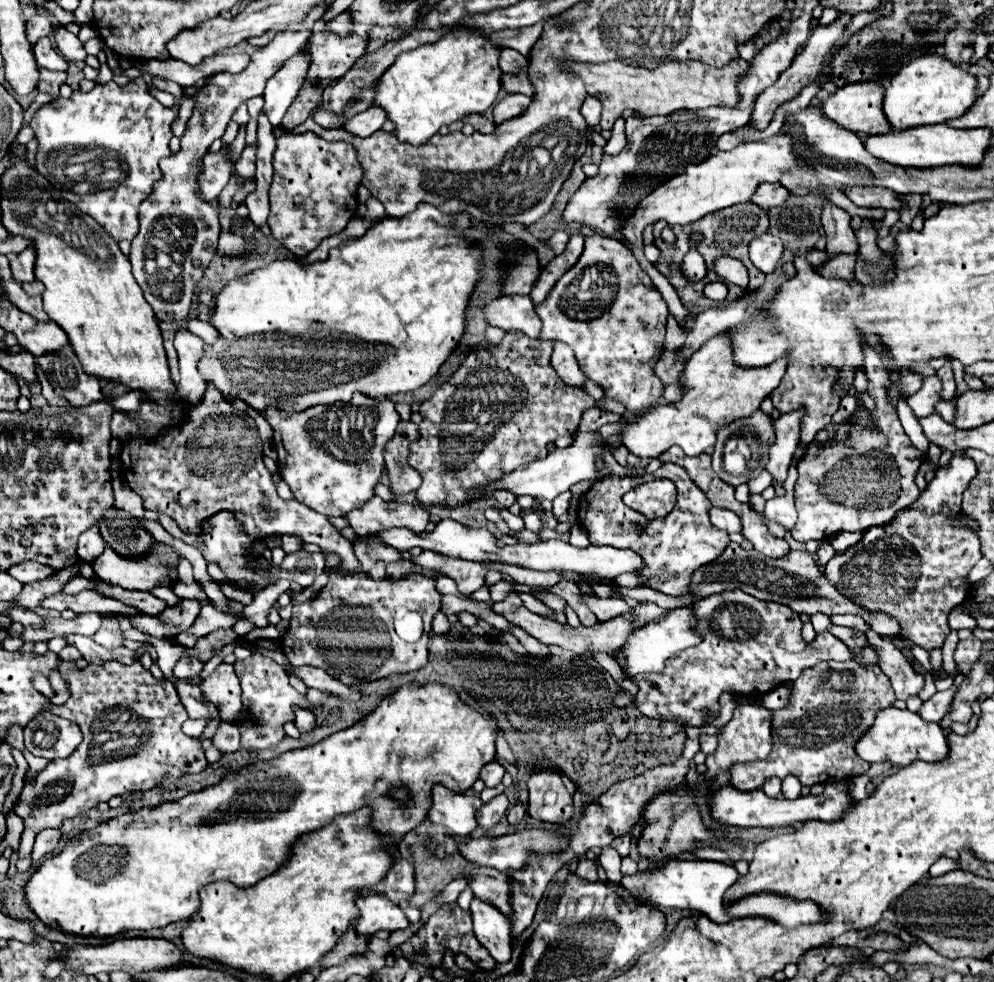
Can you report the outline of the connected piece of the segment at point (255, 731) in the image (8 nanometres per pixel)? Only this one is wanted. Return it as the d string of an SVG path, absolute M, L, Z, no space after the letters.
M252 654L246 660L238 660L234 664L236 676L240 678L242 686L242 712L234 720L240 728L242 742L240 746L244 750L264 750L276 746L280 740L284 740L284 724L294 720L294 708L306 708L310 712L316 712L322 708L322 704L310 702L304 694L296 692L288 684L288 674L284 672L282 666L278 666L272 658L264 654Z

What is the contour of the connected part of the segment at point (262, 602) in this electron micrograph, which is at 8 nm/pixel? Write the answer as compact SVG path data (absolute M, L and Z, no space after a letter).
M280 580L280 582L272 584L272 586L266 586L262 592L254 594L252 604L248 608L244 608L242 616L246 616L250 622L254 622L260 628L266 628L268 626L268 620L266 620L268 610L274 606L278 596L282 592L286 592L286 590L288 590L288 580Z

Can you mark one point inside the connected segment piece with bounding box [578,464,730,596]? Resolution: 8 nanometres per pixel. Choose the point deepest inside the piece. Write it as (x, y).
(671, 549)

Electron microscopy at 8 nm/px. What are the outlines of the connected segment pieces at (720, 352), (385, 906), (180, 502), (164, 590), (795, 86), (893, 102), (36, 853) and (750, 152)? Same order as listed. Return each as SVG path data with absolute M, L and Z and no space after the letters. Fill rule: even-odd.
M718 334L704 342L704 346L686 362L680 376L680 386L684 388L682 400L676 404L651 408L635 421L626 422L620 444L638 458L658 458L674 444L680 446L688 456L698 456L708 446L714 446L716 432L722 426L728 426L738 418L752 416L760 408L762 400L778 386L784 370L786 360L776 360L764 368L736 366L732 362L730 336Z
M368 894L358 896L358 920L356 920L356 932L362 936L374 936L376 932L394 932L406 928L410 922L406 914L390 902L384 894Z
M208 386L204 400L188 406L188 416L180 428L170 428L158 442L130 438L138 424L116 412L112 434L124 442L122 478L142 498L146 510L168 514L182 532L198 534L202 524L216 512L228 510L238 516L240 528L258 540L266 536L292 534L306 544L316 544L326 552L342 556L344 566L358 564L352 542L334 528L328 516L306 508L298 500L282 500L276 494L270 470L262 462L262 442L254 420L236 404L228 402L214 386Z
M157 586L150 590L150 592L166 601L169 607L176 606L180 603L180 599L173 593L171 587Z
M842 14L834 24L814 28L814 32L810 34L810 38L808 38L808 42L806 42L806 46L804 46L802 52L792 60L790 68L786 68L786 72L782 72L782 76L778 78L776 84L772 84L770 88L766 88L766 92L762 92L762 96L758 96L758 100L756 100L756 104L754 104L754 110L752 110L752 116L750 116L750 126L752 126L754 130L760 130L760 132L762 132L762 130L772 122L774 110L776 110L780 104L784 104L784 102L792 100L794 96L798 96L806 84L810 84L810 82L814 82L814 80L818 78L826 54L832 50L834 42L842 36L842 32L844 32L846 24L850 22L850 18L852 18L852 16Z
M930 52L928 56L914 58L908 66L900 68L898 74L882 80L884 86L884 102L882 110L892 130L906 130L918 128L926 124L940 124L952 118L962 116L976 100L978 80L962 70L960 66L952 64L946 56Z
M42 830L38 836L36 836L36 842L34 842L34 850L32 850L32 862L38 864L40 860L44 860L46 856L54 854L58 842L62 838L62 830Z
M776 134L772 138L760 140L760 142L744 142L738 144L736 148L722 152L718 150L714 156L708 156L704 162L700 164L690 164L686 166L684 172L672 176L670 180L666 180L664 184L660 184L658 188L654 188L646 198L642 198L634 212L626 218L626 222L622 224L620 232L624 234L624 238L630 240L632 244L632 252L634 256L638 256L642 268L650 274L654 286L662 292L662 298L668 304L670 314L674 316L674 320L678 322L678 326L682 330L688 328L688 324L692 322L692 312L688 312L684 308L684 304L680 302L678 294L674 292L672 284L654 268L654 264L650 264L644 254L642 254L642 232L646 226L656 224L658 220L666 220L668 224L690 224L700 220L702 216L740 204L740 202L748 202L754 194L754 190L758 188L760 182L778 182L778 176L782 172L794 172L794 174L816 174L816 170L806 164L800 156L794 154L794 146L792 146L792 138L786 134Z

